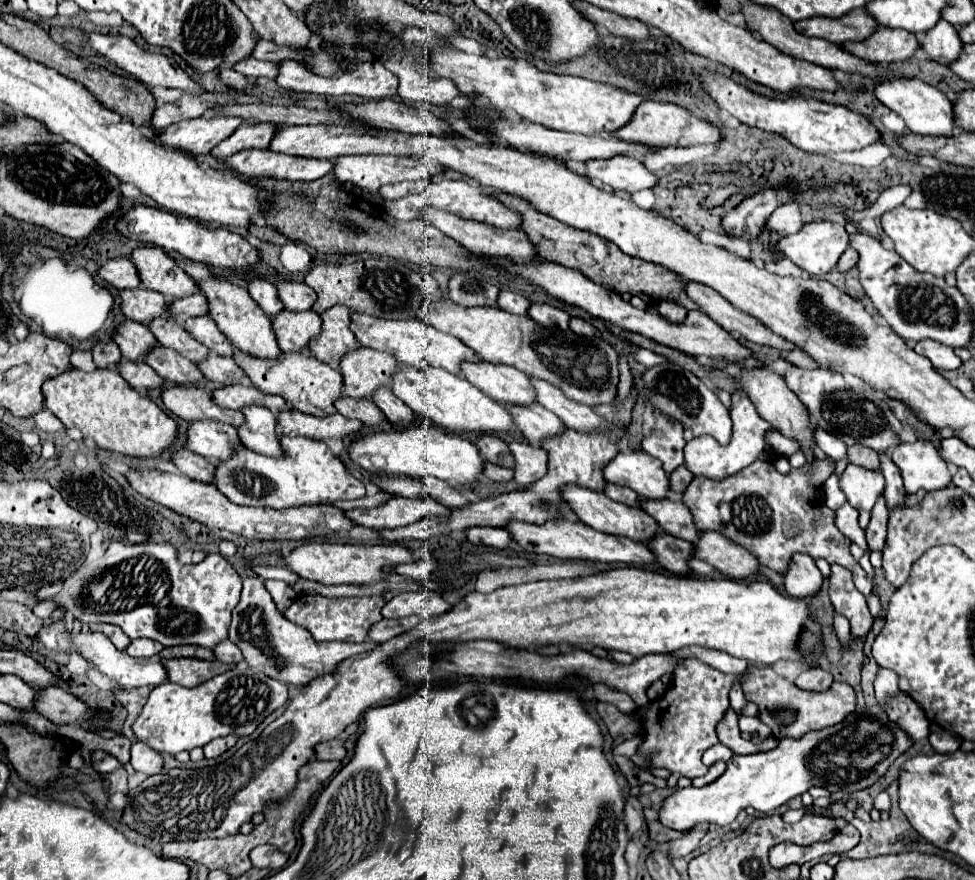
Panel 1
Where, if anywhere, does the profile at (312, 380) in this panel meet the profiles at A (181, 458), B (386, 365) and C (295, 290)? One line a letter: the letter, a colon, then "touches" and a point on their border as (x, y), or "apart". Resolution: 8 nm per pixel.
A: apart
B: touches (343, 381)
C: apart

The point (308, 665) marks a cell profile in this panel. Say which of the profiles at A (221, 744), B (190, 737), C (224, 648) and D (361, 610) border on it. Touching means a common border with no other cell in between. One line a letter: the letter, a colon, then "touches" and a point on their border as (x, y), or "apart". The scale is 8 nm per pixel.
A: apart
B: touches (265, 674)
C: touches (238, 647)
D: touches (317, 639)

